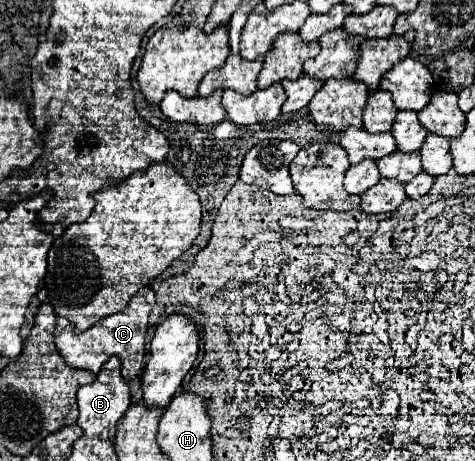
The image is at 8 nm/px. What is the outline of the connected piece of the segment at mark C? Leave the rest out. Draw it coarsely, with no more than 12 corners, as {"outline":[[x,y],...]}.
{"outline":[[150,286],[128,306],[76,334],[56,322],[56,348],[72,366],[100,372],[122,360],[130,382],[142,372]]}

